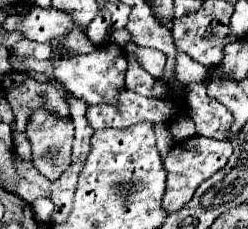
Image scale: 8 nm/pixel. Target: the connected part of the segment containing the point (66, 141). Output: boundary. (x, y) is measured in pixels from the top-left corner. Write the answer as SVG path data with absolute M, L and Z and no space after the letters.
M45 108L33 110L25 134L31 142L31 164L49 180L61 178L71 162L75 134L71 118L59 118Z

